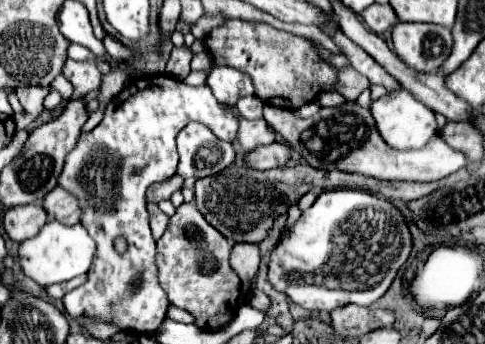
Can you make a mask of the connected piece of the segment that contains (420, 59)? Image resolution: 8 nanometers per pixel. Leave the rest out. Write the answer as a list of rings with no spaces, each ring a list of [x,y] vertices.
[[[396,23],[394,53],[418,73],[436,73],[452,51],[452,33],[432,23]]]

